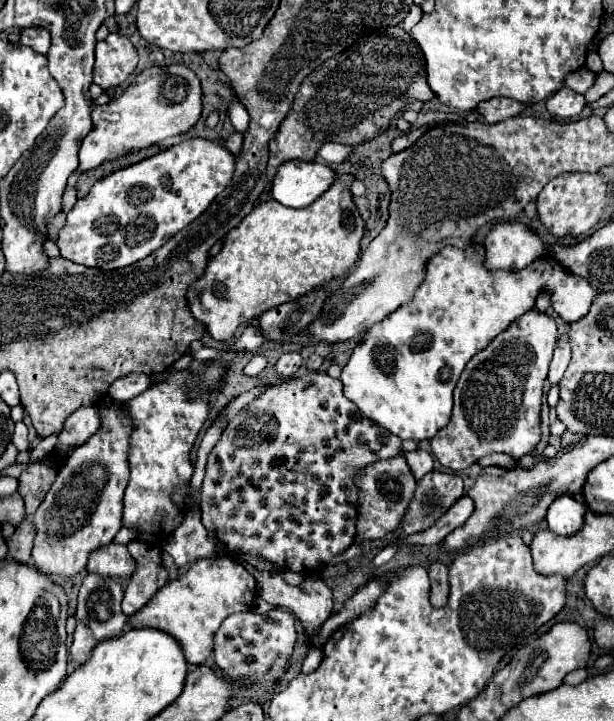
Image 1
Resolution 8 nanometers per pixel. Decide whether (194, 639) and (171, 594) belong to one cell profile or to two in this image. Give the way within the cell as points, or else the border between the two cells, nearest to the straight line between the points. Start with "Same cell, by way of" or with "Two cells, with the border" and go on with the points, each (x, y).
Same cell, by way of (178, 630)

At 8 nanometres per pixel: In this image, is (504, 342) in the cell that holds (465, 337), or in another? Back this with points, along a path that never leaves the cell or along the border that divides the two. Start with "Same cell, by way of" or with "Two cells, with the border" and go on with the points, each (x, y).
Two cells, with the border (460, 377), (465, 365), (479, 351), (485, 349), (499, 333), (507, 329), (512, 322), (515, 322), (515, 319), (519, 319), (521, 315), (529, 311)

